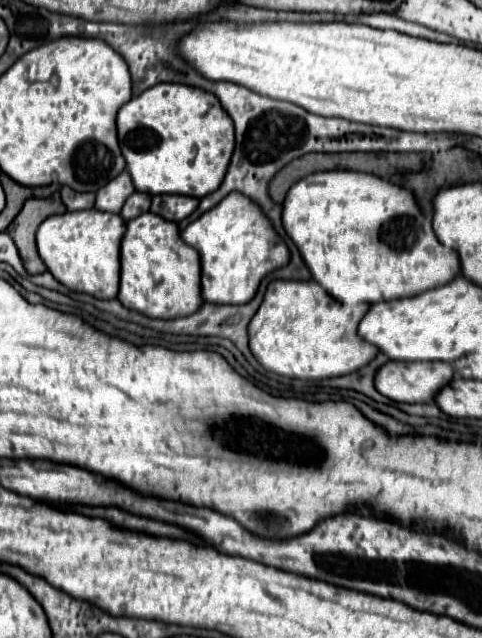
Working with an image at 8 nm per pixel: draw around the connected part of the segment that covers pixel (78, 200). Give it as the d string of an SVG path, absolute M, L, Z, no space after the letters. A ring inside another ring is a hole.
M62 187L60 195L68 211L80 211L80 209L94 207L94 193L74 193L70 187Z

